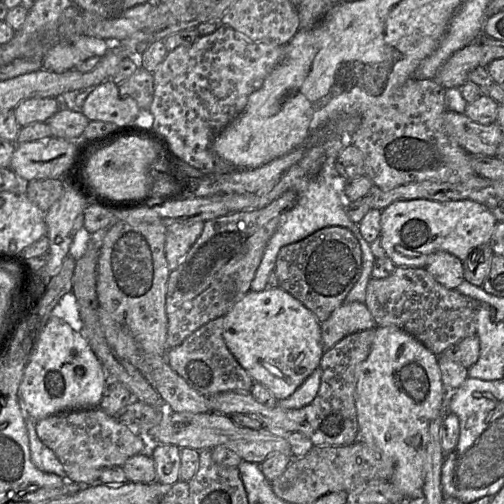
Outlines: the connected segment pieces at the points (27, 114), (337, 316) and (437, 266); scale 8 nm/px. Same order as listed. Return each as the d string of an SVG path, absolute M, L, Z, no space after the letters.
M36 97L20 102L14 114L18 124L25 127L35 122L47 122L60 108L56 97Z
M343 303L321 323L324 350L329 350L348 335L375 327L376 323L365 303Z
M446 251L430 255L425 269L447 289L456 289L465 280L463 261Z

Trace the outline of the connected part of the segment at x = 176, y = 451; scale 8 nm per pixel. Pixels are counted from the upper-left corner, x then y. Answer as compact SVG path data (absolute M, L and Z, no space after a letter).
M154 444L149 448L154 460L156 481L163 485L174 485L180 480L180 448L172 444Z

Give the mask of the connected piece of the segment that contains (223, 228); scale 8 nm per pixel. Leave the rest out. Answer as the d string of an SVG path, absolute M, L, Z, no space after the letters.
M289 189L261 209L233 212L204 223L201 235L168 278L165 308L168 319L167 350L180 345L209 321L225 316L250 291L270 238L282 216L297 201L297 192Z

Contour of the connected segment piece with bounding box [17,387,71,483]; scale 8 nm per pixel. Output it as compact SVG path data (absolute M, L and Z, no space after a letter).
M20 387L17 394L17 400L20 411L26 423L26 428L29 438L30 458L35 467L45 473L55 474L63 479L63 483L71 482L67 479L64 468L59 462L54 452L45 446L37 436L35 423L26 410L25 402L20 392Z

